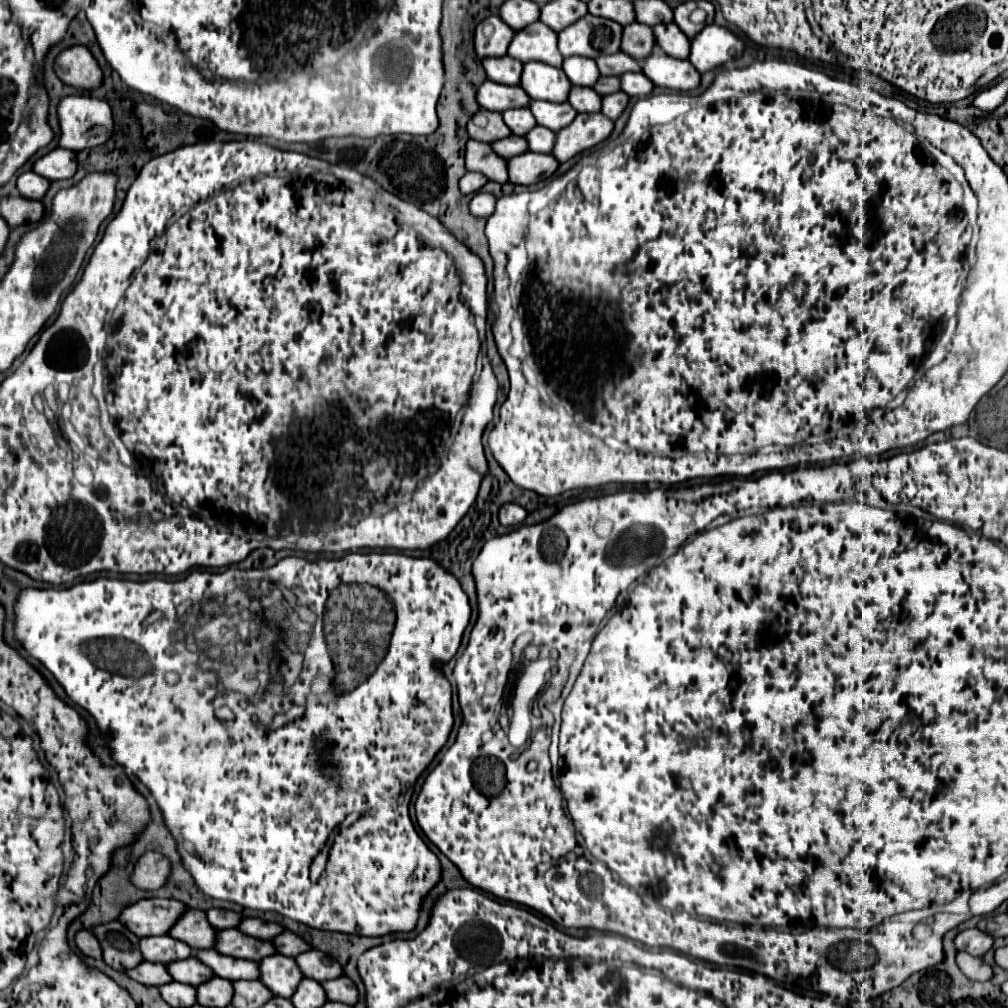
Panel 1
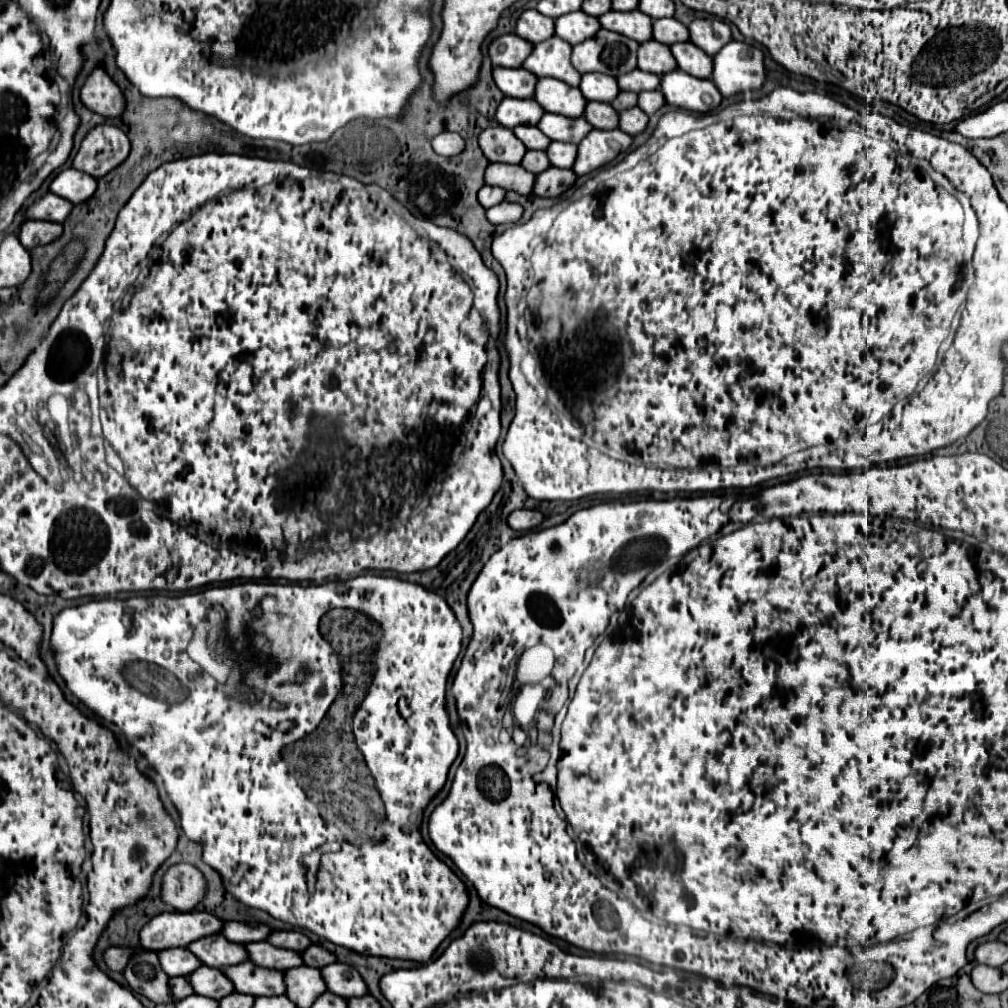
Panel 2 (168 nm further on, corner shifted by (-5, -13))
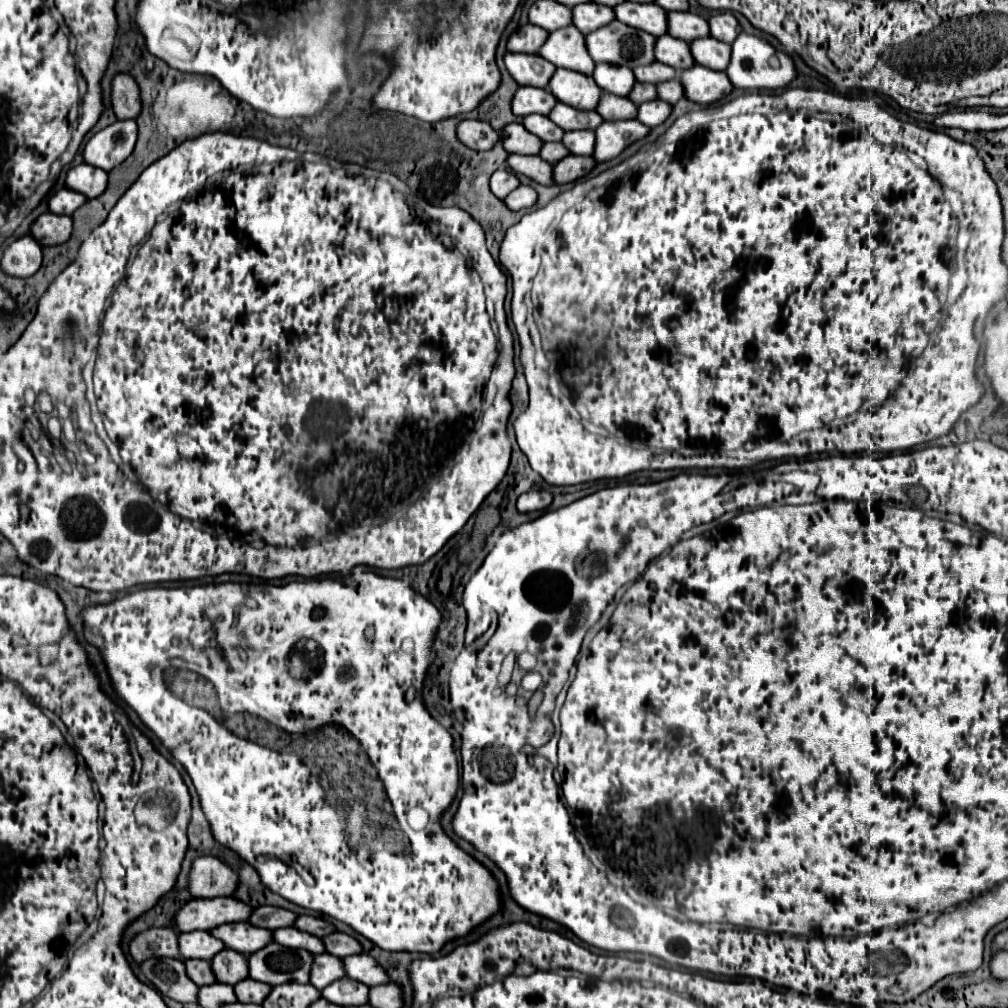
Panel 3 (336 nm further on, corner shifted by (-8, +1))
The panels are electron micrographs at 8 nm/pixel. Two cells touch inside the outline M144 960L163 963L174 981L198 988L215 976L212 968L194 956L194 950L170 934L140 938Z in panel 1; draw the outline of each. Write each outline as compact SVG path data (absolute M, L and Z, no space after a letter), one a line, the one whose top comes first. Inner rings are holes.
M170 934L140 938L140 952L144 960L153 963L172 963L194 955L194 950Z
M194 955L167 963L166 968L174 981L187 983L196 988L215 977L212 968L195 958Z

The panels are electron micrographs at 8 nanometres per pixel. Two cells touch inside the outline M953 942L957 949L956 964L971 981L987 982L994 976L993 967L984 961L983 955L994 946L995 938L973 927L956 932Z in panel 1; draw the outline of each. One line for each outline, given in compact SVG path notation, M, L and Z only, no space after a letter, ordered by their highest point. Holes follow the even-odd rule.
M973 927L961 932L956 932L953 942L957 952L964 951L975 957L983 958L986 952L994 946L995 938L988 933Z
M959 951L955 960L960 971L971 981L987 982L991 981L990 979L994 976L993 967L985 962L983 958Z

